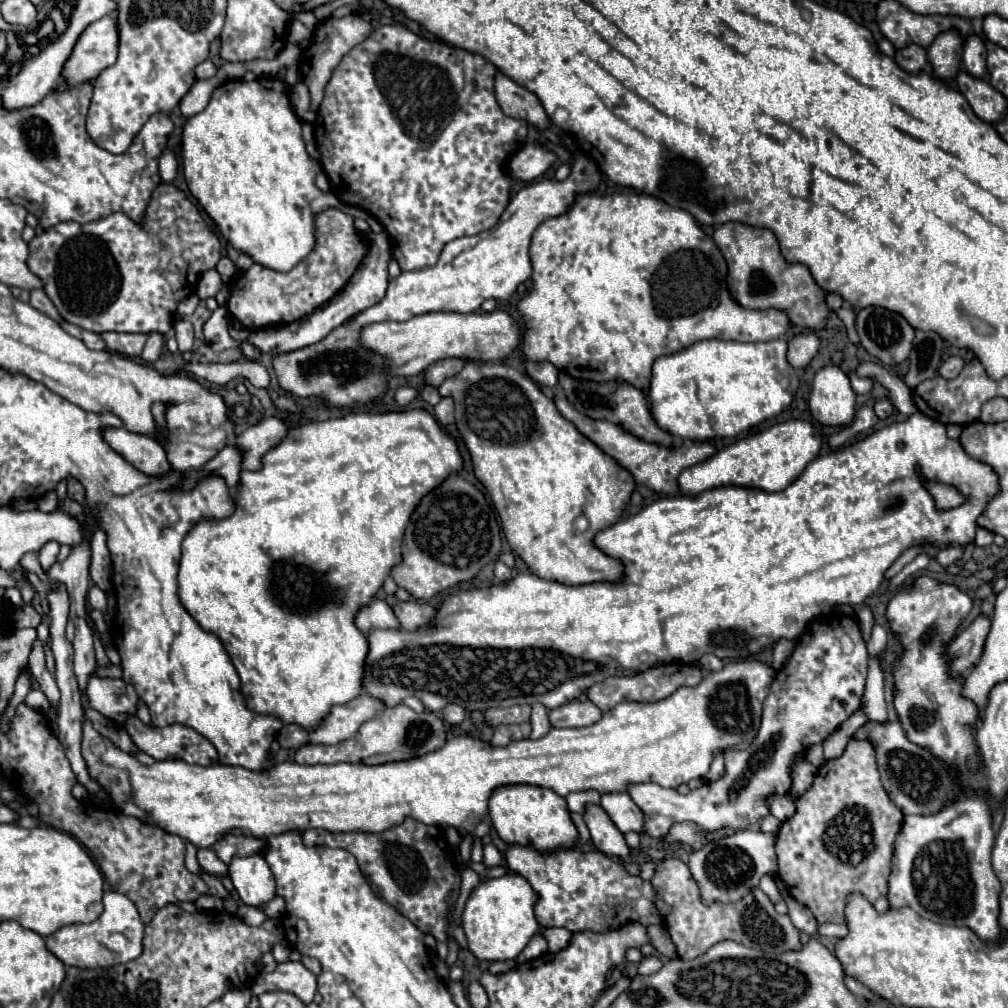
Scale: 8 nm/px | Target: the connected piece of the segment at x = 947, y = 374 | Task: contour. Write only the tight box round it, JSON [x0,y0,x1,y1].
[939,357,963,379]

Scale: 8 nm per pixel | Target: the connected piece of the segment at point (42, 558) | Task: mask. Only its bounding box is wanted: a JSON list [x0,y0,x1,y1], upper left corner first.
[39,541,59,569]

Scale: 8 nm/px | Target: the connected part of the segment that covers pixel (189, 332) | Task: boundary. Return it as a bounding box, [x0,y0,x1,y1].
[175,321,193,353]

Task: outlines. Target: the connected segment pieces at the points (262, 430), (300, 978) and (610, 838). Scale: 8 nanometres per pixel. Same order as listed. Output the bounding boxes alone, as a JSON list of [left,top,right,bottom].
[[235,417,287,471],[253,961,317,1005],[585,805,629,859]]

